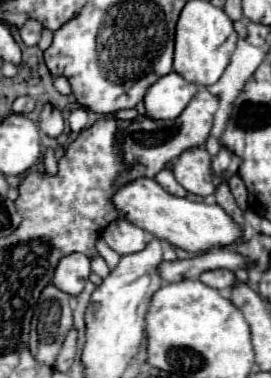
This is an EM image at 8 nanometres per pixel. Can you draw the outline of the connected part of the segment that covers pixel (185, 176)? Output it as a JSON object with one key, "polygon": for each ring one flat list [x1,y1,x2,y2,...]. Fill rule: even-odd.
{"polygon":[[202,147,184,151,184,153,176,159,176,163,174,163,174,167,172,167,172,173,174,173,176,181,178,181,188,193,206,197,206,195,212,195,212,193,216,191,214,183,210,181,210,179,212,179,210,155,208,155,208,151,202,149]]}

